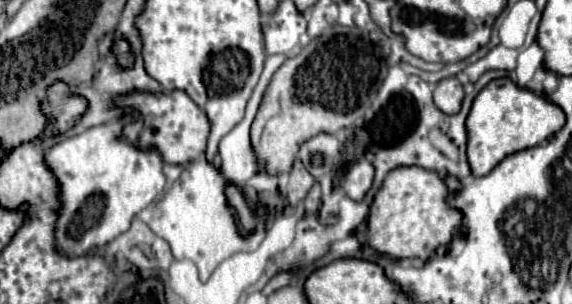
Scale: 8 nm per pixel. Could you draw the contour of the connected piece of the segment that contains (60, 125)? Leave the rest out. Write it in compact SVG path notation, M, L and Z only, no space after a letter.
M66 97L62 103L54 105L54 103L46 101L42 107L44 107L44 113L48 117L56 119L52 133L64 133L72 125L76 125L78 117L86 111L86 101L80 99L80 97Z

